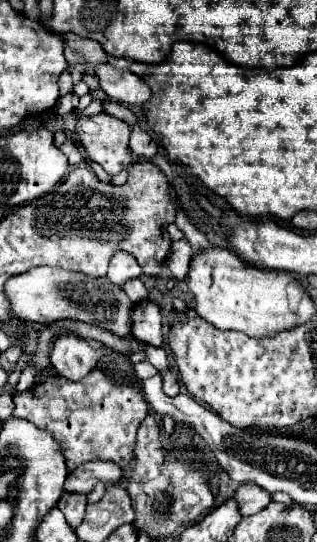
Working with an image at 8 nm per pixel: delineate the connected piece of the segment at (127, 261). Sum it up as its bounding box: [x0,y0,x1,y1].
[107,252,143,286]

